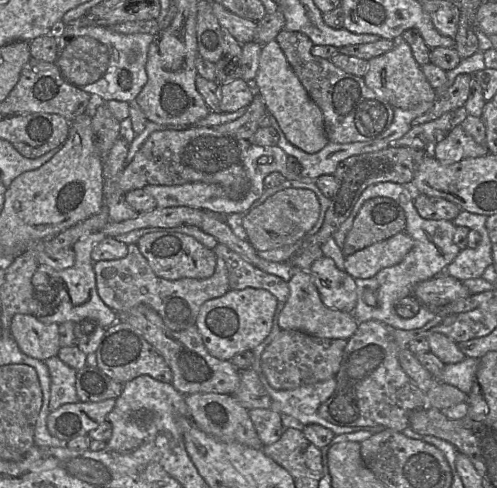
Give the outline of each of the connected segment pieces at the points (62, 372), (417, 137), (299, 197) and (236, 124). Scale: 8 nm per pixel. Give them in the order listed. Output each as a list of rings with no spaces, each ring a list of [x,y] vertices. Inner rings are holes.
[[[58,355],[47,359],[45,363],[51,378],[49,410],[52,412],[64,404],[79,402],[76,393],[77,371],[65,364]]]
[[[447,112],[435,120],[413,126],[402,138],[394,142],[392,147],[410,147],[431,154],[431,148],[452,129],[453,113]]]
[[[286,188],[246,212],[243,216],[243,227],[249,243],[257,251],[267,251],[290,246],[305,238],[314,228],[319,215],[320,203],[313,191]]]
[[[256,93],[245,113],[225,124],[208,127],[191,127],[183,131],[162,130],[150,134],[134,156],[133,160],[124,167],[116,181],[116,187],[124,194],[131,190],[144,189],[148,185],[182,185],[186,183],[203,182],[217,184],[232,200],[242,199],[250,190],[250,181],[245,172],[244,159],[251,146],[251,137],[259,128],[259,120],[268,112],[265,100]]]

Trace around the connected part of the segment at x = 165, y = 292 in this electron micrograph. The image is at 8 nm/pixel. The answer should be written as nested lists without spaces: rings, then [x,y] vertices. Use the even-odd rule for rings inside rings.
[[[137,244],[127,246],[128,252],[124,258],[97,261],[93,265],[98,295],[117,314],[144,304],[153,308],[168,328],[181,331],[196,324],[199,310],[204,302],[221,297],[230,290],[228,270],[222,258],[216,256],[215,272],[209,278],[167,280],[153,272]]]

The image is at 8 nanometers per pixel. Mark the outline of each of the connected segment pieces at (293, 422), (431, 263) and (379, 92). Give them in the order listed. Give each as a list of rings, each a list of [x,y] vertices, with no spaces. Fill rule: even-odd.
[[[278,302],[274,319],[273,319],[273,326],[270,334],[252,351],[254,353],[254,362],[252,364],[252,368],[257,372],[257,374],[260,377],[260,380],[265,387],[266,391],[268,392],[269,396],[271,397],[271,406],[269,409],[279,413],[281,415],[282,424],[285,428],[294,428],[302,430],[305,425],[311,425],[311,424],[318,424],[322,425],[323,427],[326,427],[334,432],[335,435],[338,434],[345,434],[345,433],[351,433],[355,431],[370,431],[372,433],[380,432],[382,430],[385,430],[386,428],[377,425],[372,427],[363,427],[363,426],[339,426],[337,424],[334,424],[332,422],[329,422],[322,418],[318,414],[318,408],[319,406],[328,400],[331,395],[334,393],[336,388],[336,379],[330,378],[328,380],[317,382],[315,384],[311,385],[304,385],[300,386],[295,389],[290,390],[275,390],[273,389],[267,382],[265,376],[262,374],[261,370],[261,355],[264,351],[264,349],[279,335],[281,329],[279,327],[279,316],[284,308],[284,303]]]
[[[381,182],[368,186],[361,194],[349,217],[340,225],[333,234],[333,238],[340,248],[343,248],[347,233],[351,229],[355,217],[361,206],[375,197],[388,197],[397,201],[403,208],[406,216],[405,233],[414,242],[413,248],[398,264],[380,270],[375,276],[368,279],[355,279],[356,282],[356,307],[353,316],[358,323],[378,320],[394,328],[401,330],[413,330],[422,328],[437,316],[435,312],[427,306],[422,306],[418,313],[412,318],[402,318],[396,313],[396,303],[399,299],[413,294],[414,286],[422,281],[426,281],[445,272],[447,266],[457,257],[460,252],[459,247],[454,243],[453,237],[456,226],[452,221],[446,220],[427,220],[422,218],[414,206],[414,199],[410,192],[403,186],[394,182]],[[366,289],[371,289],[377,294],[377,306],[372,307],[363,300],[363,293]]]
[[[398,40],[392,50],[368,60],[364,82],[379,98],[393,108],[412,109],[426,102],[434,102],[436,90],[427,81],[422,68],[415,61],[410,46]]]

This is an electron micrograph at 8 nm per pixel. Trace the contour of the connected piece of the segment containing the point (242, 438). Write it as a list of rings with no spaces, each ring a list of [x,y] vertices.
[[[193,393],[185,395],[189,415],[194,424],[206,434],[227,443],[240,443],[254,449],[263,449],[249,411],[233,395],[219,393]]]

